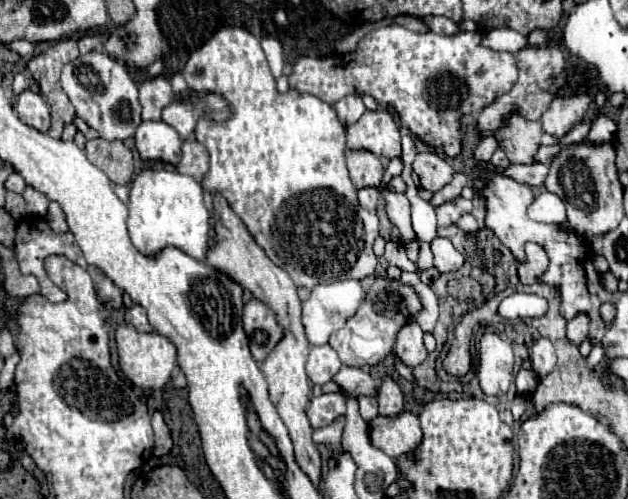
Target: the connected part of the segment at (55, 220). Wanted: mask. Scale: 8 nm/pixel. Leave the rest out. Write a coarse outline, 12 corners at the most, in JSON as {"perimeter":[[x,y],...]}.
{"perimeter":[[50,203],[46,221],[56,233],[68,231],[60,205]]}

